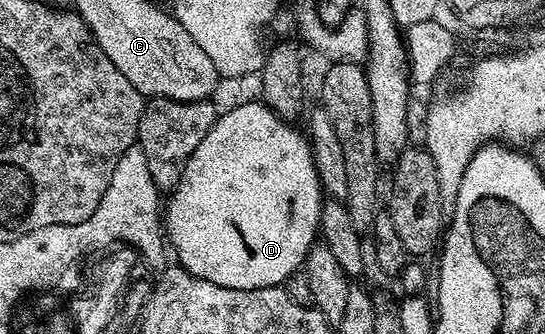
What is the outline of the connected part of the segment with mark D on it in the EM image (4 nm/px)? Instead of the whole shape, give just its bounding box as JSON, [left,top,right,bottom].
[164,101,324,290]

